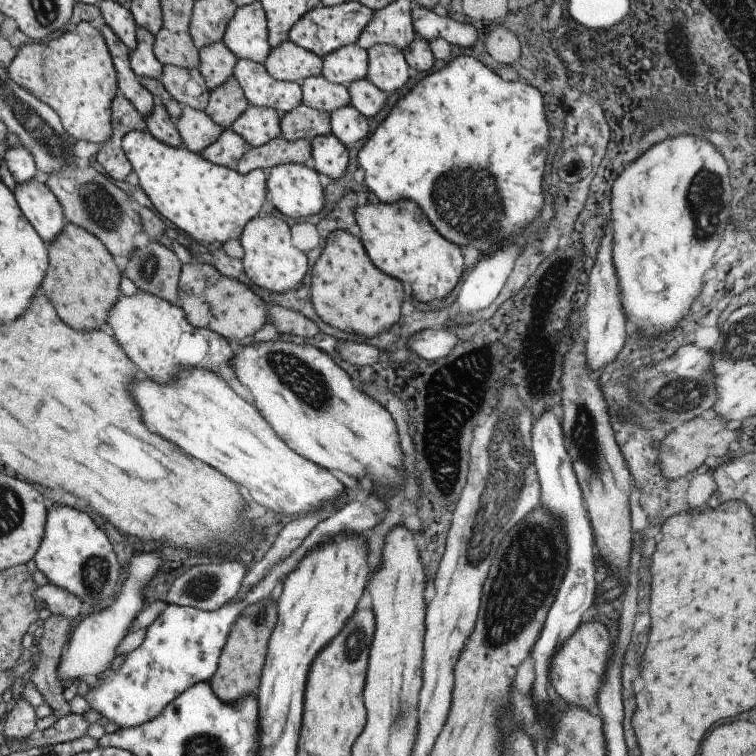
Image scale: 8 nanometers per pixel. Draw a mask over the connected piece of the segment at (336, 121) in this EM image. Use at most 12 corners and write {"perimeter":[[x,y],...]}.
{"perimeter":[[351,104],[331,112],[331,132],[342,144],[370,132],[368,117]]}

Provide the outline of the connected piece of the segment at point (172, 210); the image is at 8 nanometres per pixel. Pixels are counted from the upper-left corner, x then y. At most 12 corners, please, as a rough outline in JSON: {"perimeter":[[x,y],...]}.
{"perimeter":[[142,129],[121,145],[154,208],[200,244],[238,239],[268,171]]}

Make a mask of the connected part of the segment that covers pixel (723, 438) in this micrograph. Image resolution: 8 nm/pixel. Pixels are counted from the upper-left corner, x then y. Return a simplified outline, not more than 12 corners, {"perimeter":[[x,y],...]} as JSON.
{"perimeter":[[713,413],[675,427],[661,442],[659,464],[670,480],[724,456],[739,440]]}

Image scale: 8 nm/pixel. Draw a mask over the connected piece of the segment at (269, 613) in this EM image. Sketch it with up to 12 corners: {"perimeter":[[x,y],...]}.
{"perimeter":[[277,596],[232,625],[209,680],[222,702],[258,690]]}

